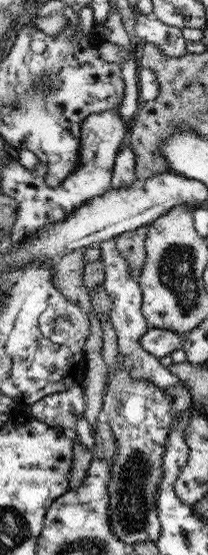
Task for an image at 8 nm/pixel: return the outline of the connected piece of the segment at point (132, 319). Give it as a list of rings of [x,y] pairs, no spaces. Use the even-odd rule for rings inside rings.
[[[118,237],[112,238],[100,242],[98,246],[100,248],[102,263],[105,267],[102,286],[104,287],[104,291],[106,291],[106,295],[110,295],[112,301],[114,301],[114,306],[110,309],[108,316],[117,335],[118,353],[122,357],[121,363],[123,367],[129,371],[128,374],[130,374],[133,379],[144,378],[152,381],[160,389],[183,385],[185,381],[182,381],[182,379],[174,375],[174,373],[170,373],[170,370],[162,365],[154,355],[144,351],[140,343],[140,338],[148,330],[147,321],[141,312],[142,289],[140,289],[138,280],[132,279],[127,261],[118,251],[117,241]]]

